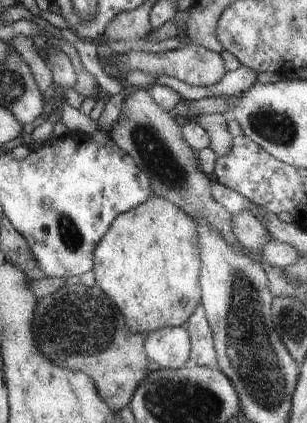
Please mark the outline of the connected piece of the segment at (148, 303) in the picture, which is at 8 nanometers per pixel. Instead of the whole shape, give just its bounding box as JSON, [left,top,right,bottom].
[94,196,202,334]

